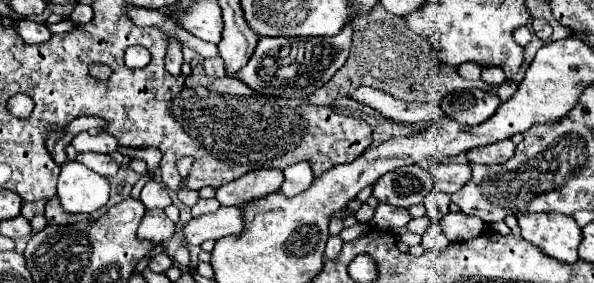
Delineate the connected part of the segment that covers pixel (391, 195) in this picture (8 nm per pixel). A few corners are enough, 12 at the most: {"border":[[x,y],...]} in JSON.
{"border":[[412,164],[384,174],[372,194],[410,208],[434,188],[428,168]]}

